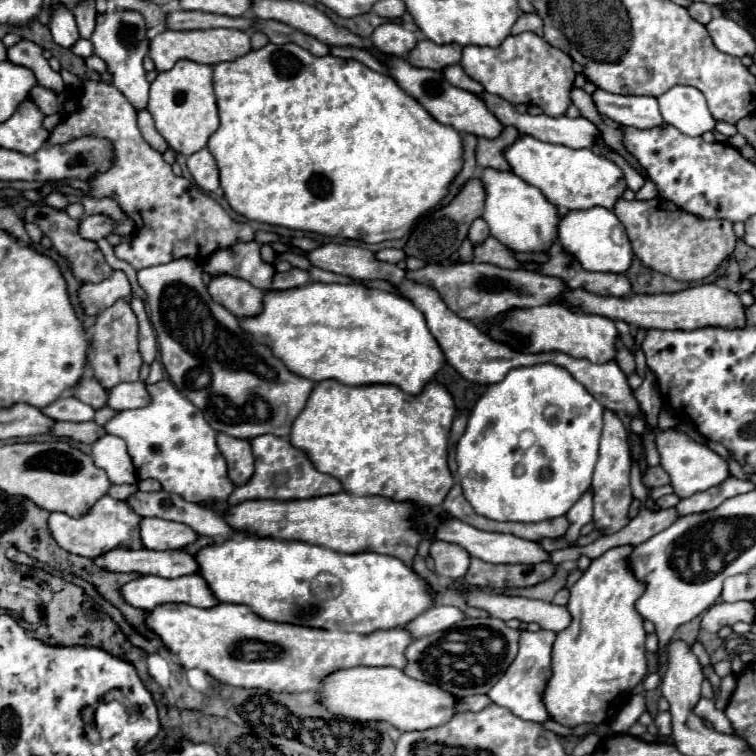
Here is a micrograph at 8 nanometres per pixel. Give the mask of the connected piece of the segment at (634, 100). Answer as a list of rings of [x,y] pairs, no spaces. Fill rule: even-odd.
[[[597,88],[593,94],[593,102],[599,114],[619,122],[621,126],[633,126],[639,130],[665,126],[657,106],[657,98],[653,96],[621,96]]]

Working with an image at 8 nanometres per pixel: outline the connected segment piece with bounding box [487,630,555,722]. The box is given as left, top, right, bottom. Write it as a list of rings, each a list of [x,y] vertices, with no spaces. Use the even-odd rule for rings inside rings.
[[[537,630],[537,632],[521,632],[521,640],[519,640],[519,654],[513,660],[513,664],[507,668],[507,672],[501,676],[501,680],[487,692],[487,696],[503,706],[509,708],[515,716],[523,718],[523,720],[531,720],[531,722],[545,722],[549,718],[541,694],[543,688],[551,676],[551,646],[553,646],[555,634],[553,632],[545,632],[545,630]]]

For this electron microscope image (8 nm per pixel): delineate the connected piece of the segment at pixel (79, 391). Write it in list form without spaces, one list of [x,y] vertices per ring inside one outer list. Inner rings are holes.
[[[81,378],[79,384],[73,388],[73,396],[79,398],[81,402],[97,408],[103,408],[107,402],[107,392],[101,384],[97,384],[97,380],[93,378]]]

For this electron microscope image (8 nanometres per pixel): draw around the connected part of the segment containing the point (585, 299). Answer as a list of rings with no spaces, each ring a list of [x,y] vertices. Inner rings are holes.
[[[703,284],[695,288],[687,288],[685,292],[675,294],[657,294],[657,296],[627,296],[625,300],[617,300],[613,296],[593,296],[591,292],[569,290],[569,304],[581,304],[581,310],[587,314],[599,314],[611,320],[625,320],[631,328],[661,328],[661,330],[697,330],[697,328],[745,328],[747,314],[741,298],[719,284]]]

